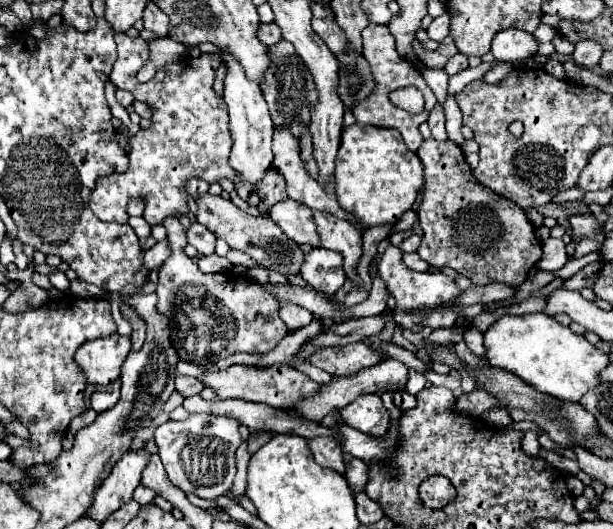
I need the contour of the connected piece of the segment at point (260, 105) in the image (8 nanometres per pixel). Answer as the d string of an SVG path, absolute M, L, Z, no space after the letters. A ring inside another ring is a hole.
M222 51L226 57L226 79L224 79L224 101L228 105L230 113L230 135L234 139L234 147L230 151L230 165L236 167L236 171L242 175L242 179L236 183L236 193L240 199L248 199L248 195L254 189L254 183L258 183L268 167L273 166L274 155L272 153L272 138L274 125L268 111L268 105L262 97L260 87L254 87L250 79L246 79L242 67L238 67L238 61L230 59L226 51Z

